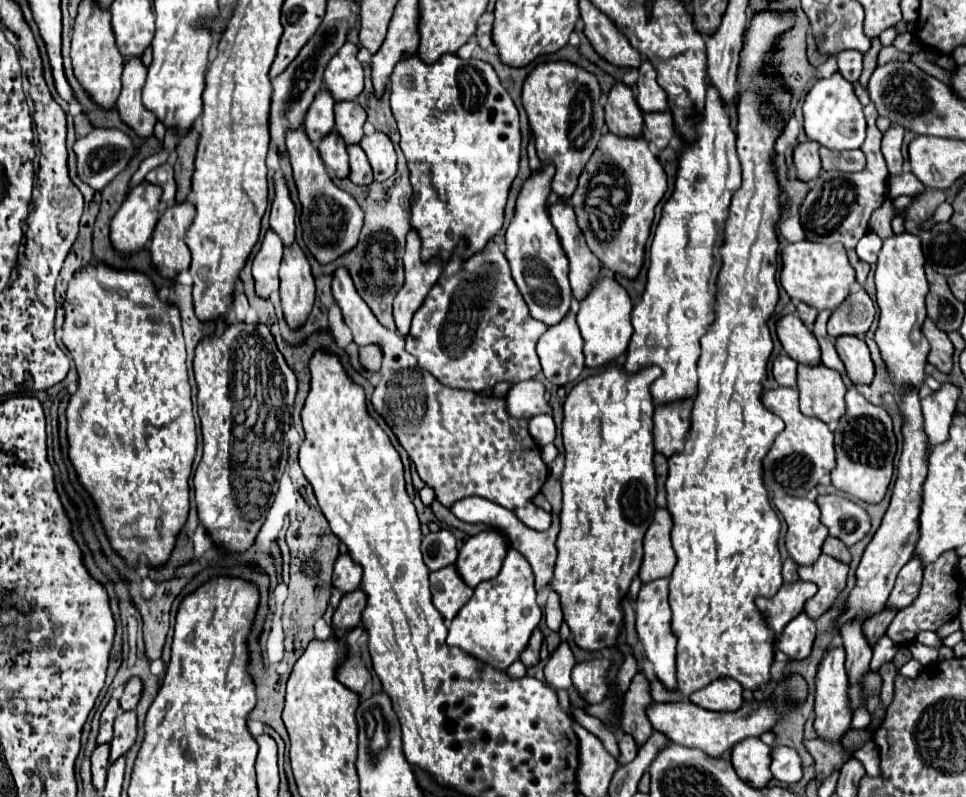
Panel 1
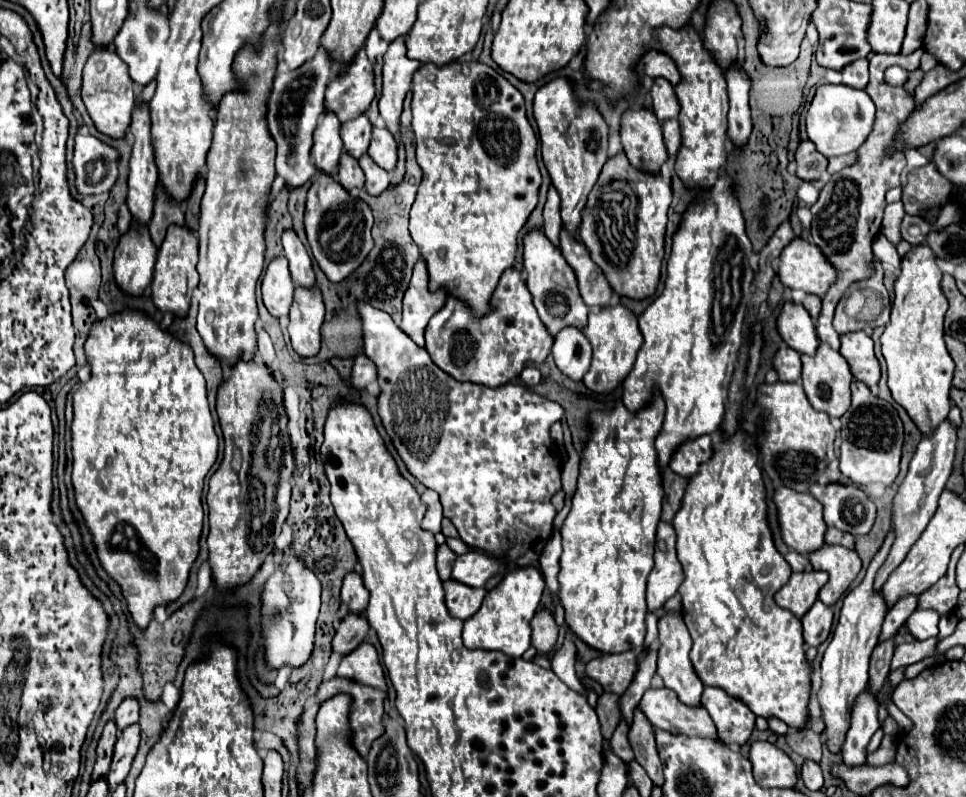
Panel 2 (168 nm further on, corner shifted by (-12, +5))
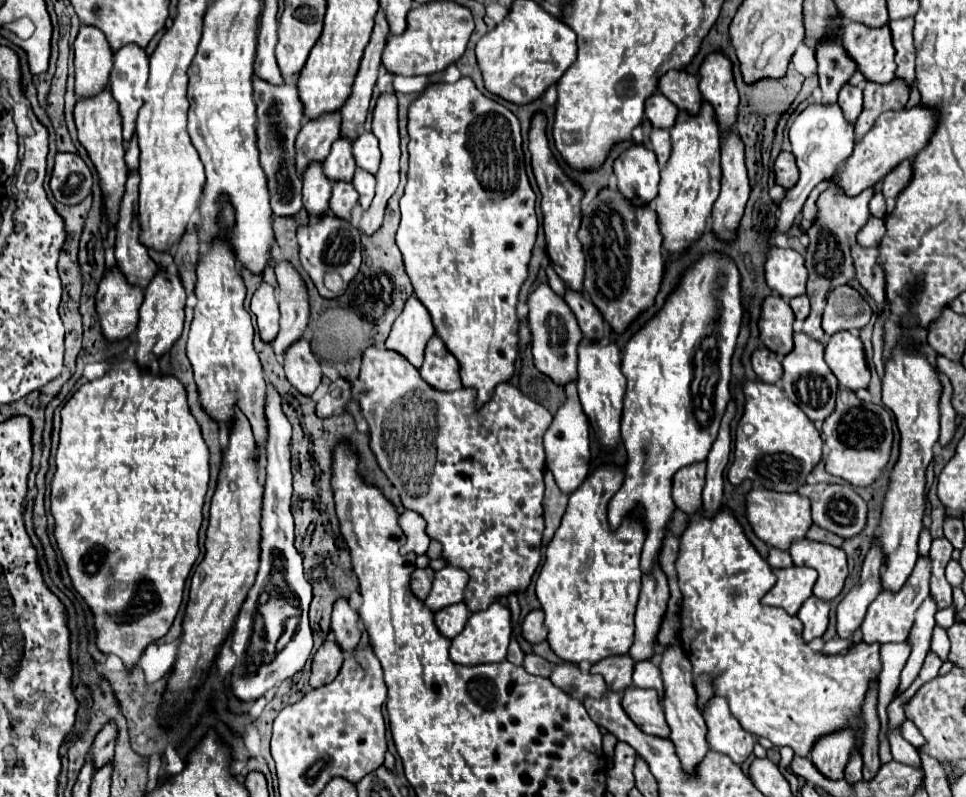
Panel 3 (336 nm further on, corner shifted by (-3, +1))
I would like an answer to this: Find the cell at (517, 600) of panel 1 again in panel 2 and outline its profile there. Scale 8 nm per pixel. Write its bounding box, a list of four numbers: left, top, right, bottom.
[462,565,546,657]

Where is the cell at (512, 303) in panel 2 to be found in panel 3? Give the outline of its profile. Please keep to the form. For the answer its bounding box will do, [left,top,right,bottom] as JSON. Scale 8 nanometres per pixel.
[419,335,461,391]

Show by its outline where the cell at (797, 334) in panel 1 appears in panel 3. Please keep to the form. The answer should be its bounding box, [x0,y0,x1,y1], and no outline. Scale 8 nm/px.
[759,295,793,357]

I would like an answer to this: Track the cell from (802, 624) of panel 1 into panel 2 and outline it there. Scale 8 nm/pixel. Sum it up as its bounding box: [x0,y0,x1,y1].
[802,601,834,647]

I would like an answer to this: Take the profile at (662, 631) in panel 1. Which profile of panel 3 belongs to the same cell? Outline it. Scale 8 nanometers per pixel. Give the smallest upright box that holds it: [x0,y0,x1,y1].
[661,647,709,775]

